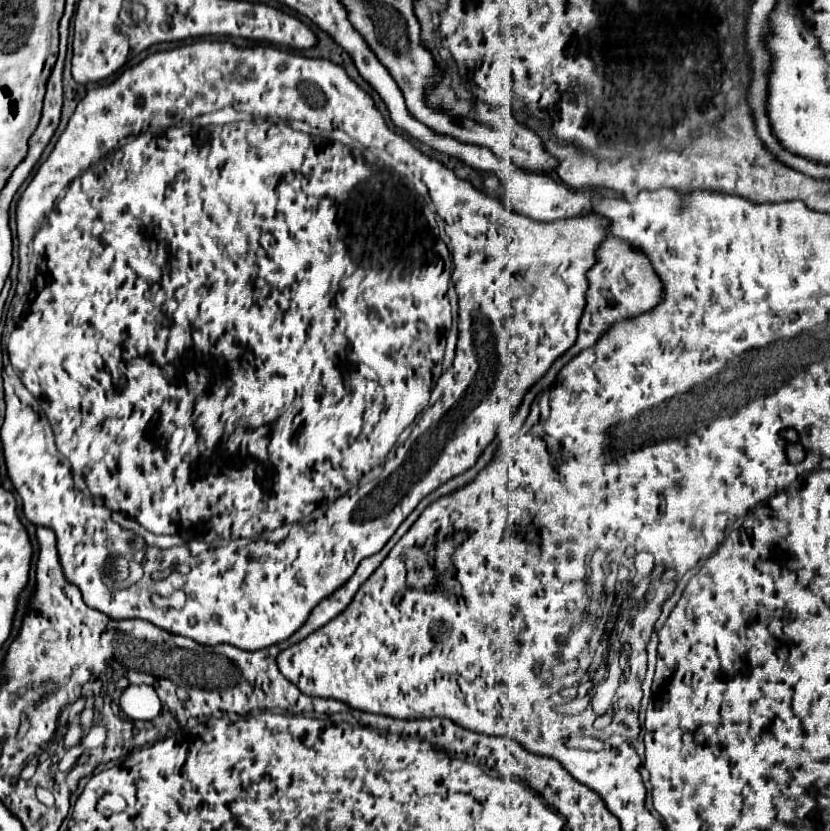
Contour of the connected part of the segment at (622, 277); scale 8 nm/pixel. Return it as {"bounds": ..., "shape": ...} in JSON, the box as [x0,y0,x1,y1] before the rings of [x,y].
{"bounds":[523,236,663,402],"shape":[[[611,236],[607,238],[601,248],[597,250],[597,264],[589,270],[589,290],[587,290],[587,306],[583,312],[583,318],[579,322],[579,336],[577,342],[573,344],[573,348],[569,348],[569,352],[565,352],[561,358],[557,358],[553,362],[553,368],[549,368],[549,372],[537,382],[533,384],[533,388],[525,394],[523,402],[529,402],[531,398],[535,398],[535,394],[539,394],[543,388],[547,388],[557,372],[581,350],[593,346],[601,334],[605,334],[605,330],[609,330],[611,324],[615,324],[617,320],[627,320],[627,318],[635,318],[647,310],[653,310],[661,300],[663,300],[663,282],[659,280],[659,276],[653,272],[651,262],[647,260],[647,256],[633,244]]]}

